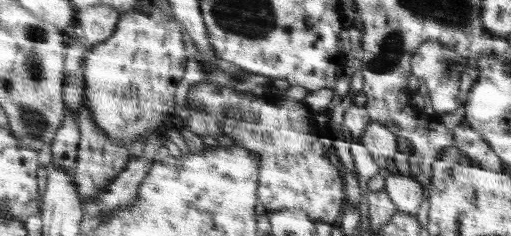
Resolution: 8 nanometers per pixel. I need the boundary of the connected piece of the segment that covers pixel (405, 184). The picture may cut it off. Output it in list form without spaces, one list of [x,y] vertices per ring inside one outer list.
[[[395,174],[384,179],[384,190],[390,196],[391,202],[400,212],[416,216],[420,204],[423,202],[425,188],[410,176]]]

